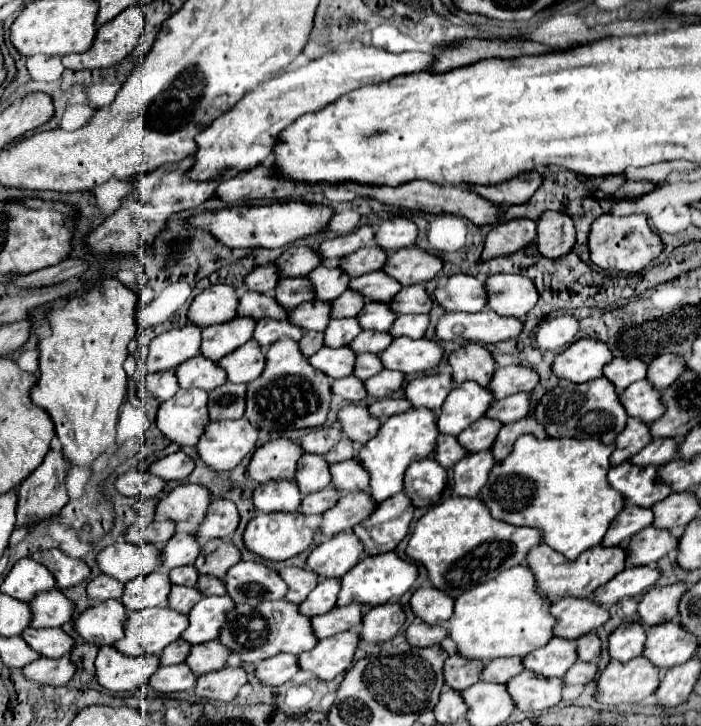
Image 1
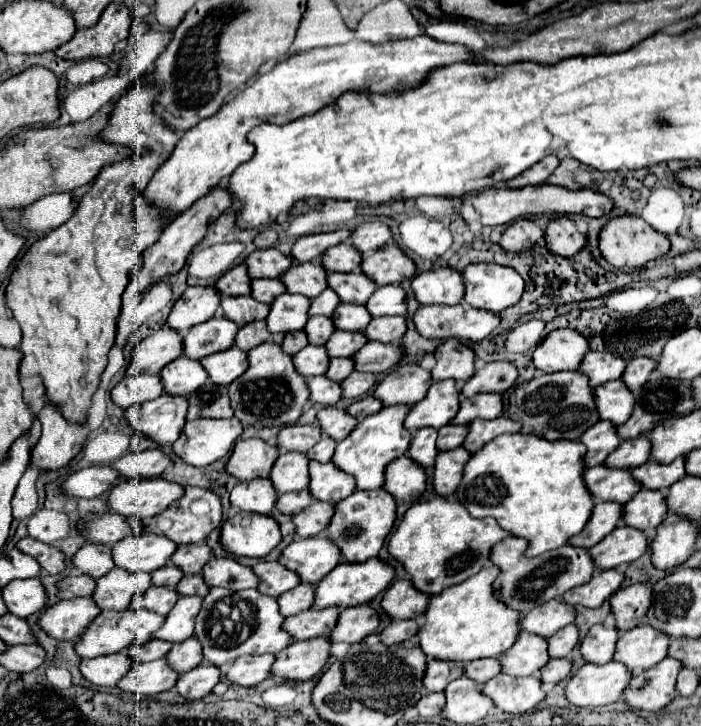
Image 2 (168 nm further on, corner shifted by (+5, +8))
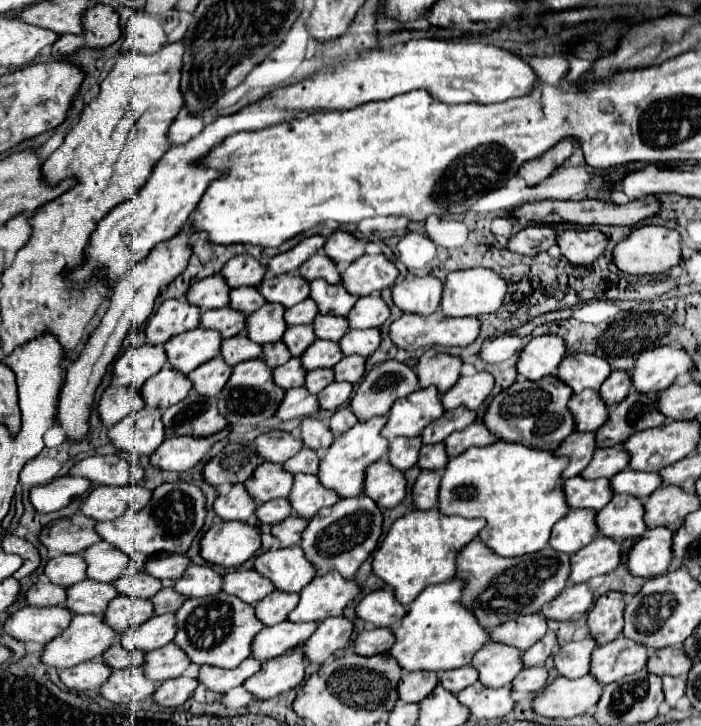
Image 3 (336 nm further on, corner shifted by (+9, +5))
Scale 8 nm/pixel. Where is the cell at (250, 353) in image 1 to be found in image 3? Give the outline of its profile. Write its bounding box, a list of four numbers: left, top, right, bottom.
[188,356,232,396]

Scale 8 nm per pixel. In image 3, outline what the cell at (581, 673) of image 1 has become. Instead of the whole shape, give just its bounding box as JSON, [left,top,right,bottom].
[510,666,548,692]

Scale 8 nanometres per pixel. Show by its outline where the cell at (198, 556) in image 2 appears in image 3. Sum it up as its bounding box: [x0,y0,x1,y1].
[142,554,190,580]

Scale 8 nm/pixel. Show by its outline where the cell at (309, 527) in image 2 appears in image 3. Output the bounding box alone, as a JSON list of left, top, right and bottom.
[272,514,308,548]

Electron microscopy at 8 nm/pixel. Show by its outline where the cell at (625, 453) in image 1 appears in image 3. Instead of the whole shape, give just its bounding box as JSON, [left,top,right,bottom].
[554,432,596,478]

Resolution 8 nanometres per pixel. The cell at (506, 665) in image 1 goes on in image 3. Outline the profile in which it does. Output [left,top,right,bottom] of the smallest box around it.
[438,666,478,694]

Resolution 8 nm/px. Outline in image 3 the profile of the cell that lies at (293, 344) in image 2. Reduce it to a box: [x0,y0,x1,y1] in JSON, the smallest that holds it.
[262,342,290,368]

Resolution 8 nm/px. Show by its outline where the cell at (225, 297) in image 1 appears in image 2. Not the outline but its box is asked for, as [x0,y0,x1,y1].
[168,287,220,333]

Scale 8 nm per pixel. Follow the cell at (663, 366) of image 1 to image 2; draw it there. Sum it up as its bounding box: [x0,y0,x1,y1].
[624,357,656,391]

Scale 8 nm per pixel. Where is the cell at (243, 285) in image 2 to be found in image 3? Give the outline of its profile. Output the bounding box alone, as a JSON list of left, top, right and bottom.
[186,274,230,310]

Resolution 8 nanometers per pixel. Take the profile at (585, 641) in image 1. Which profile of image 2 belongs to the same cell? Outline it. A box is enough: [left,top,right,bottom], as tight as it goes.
[548,625,580,657]

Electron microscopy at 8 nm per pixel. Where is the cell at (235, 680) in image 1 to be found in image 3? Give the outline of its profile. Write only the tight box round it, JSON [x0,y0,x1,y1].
[152,676,198,708]

